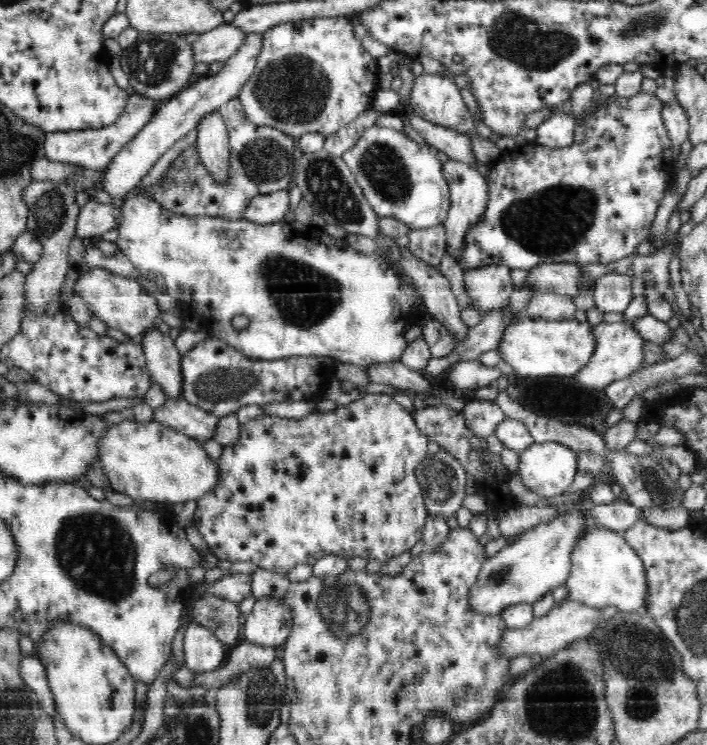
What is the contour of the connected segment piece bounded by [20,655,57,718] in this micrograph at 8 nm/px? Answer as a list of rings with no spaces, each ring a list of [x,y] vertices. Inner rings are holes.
[[[26,655],[21,658],[21,677],[26,682],[28,688],[32,689],[39,698],[41,709],[50,716],[57,716],[56,703],[52,696],[52,689],[48,685],[48,677],[46,677],[46,667],[42,661],[35,655]]]

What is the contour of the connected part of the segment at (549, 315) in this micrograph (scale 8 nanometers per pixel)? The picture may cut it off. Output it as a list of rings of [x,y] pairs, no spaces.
[[[544,291],[533,296],[530,303],[522,310],[522,315],[533,320],[573,320],[577,311],[573,299]]]

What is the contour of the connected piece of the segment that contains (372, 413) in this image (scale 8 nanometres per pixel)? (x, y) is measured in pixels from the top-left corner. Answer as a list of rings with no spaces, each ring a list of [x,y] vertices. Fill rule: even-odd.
[[[368,393],[348,406],[341,404],[333,411],[316,411],[301,419],[280,418],[275,415],[262,414],[247,423],[240,425],[240,438],[234,444],[223,446],[218,462],[222,462],[222,486],[218,486],[218,494],[210,494],[196,501],[194,525],[206,540],[208,548],[214,551],[221,560],[231,563],[237,560],[254,563],[260,569],[287,574],[296,564],[313,564],[327,554],[338,555],[344,559],[361,556],[368,561],[378,560],[388,562],[391,558],[410,551],[422,540],[422,532],[429,518],[429,512],[424,504],[420,483],[415,470],[427,458],[429,438],[417,427],[414,417],[390,395],[383,393]]]

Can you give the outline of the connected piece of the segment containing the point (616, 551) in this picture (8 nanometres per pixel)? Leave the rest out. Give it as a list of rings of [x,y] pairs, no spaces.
[[[594,523],[591,524],[591,527],[593,528],[588,530],[588,532],[586,532],[584,536],[581,537],[580,544],[576,546],[576,552],[572,554],[573,566],[572,572],[569,576],[568,584],[566,585],[568,588],[568,595],[566,598],[570,600],[576,600],[580,603],[584,603],[588,606],[596,607],[599,609],[605,608],[607,606],[616,606],[618,611],[626,614],[644,613],[648,609],[649,604],[649,581],[648,578],[646,578],[646,569],[644,563],[642,562],[642,559],[640,556],[638,556],[638,553],[636,553],[635,550],[627,544],[622,534],[616,534],[615,532],[612,532],[606,528],[598,527],[594,525]]]

